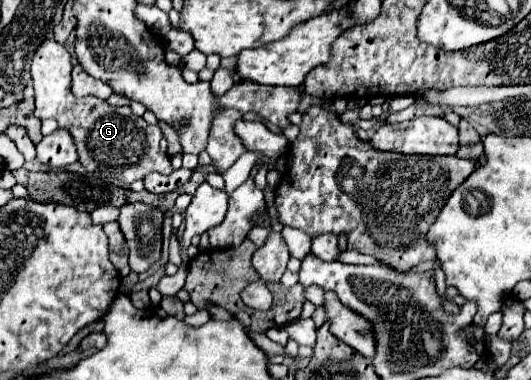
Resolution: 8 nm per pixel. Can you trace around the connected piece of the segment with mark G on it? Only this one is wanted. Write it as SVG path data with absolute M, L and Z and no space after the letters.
M43 40L31 62L31 78L35 88L35 116L39 120L53 118L59 122L59 128L73 134L81 166L97 178L123 188L129 188L135 180L143 180L149 172L171 174L171 160L159 150L163 138L161 128L135 116L129 106L113 108L105 100L93 96L75 98L71 94L71 68L67 48L55 40Z

